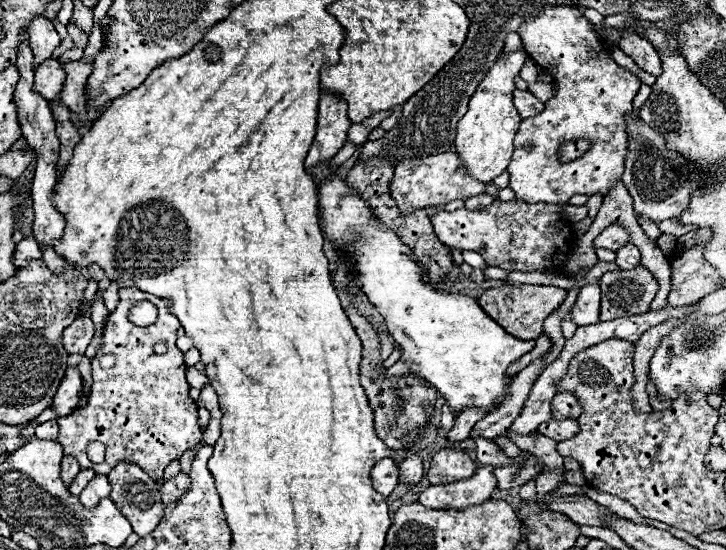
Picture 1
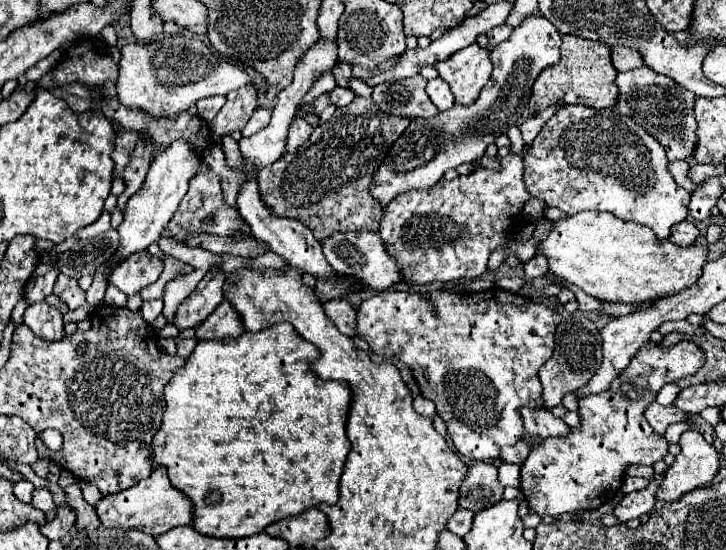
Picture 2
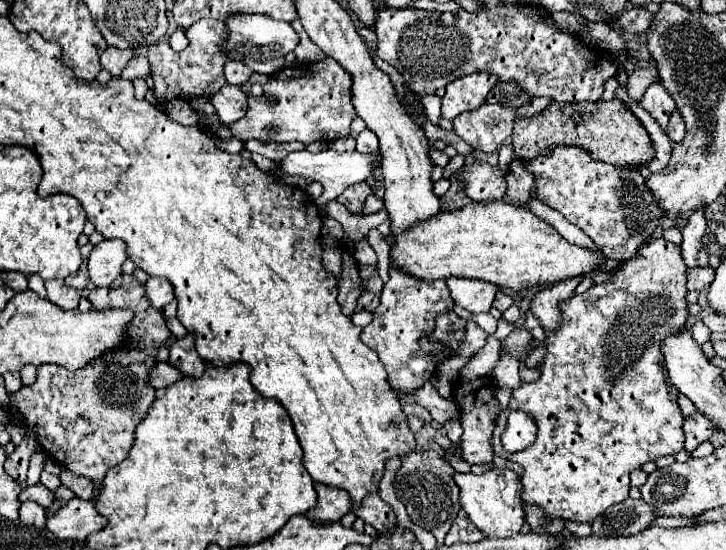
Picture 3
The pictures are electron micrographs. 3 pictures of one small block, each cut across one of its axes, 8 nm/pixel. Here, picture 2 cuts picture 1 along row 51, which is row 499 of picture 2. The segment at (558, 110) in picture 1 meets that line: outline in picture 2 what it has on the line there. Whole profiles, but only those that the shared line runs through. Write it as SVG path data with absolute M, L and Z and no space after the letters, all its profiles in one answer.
M682 340L672 348L660 346L646 346L642 348L644 354L636 354L624 374L620 374L606 392L590 394L580 398L580 428L574 428L568 436L560 438L546 438L536 450L530 452L526 462L522 464L522 494L528 502L532 514L540 516L558 516L564 512L582 512L582 510L596 510L598 506L610 502L622 484L624 468L628 464L654 464L668 454L668 442L664 436L658 436L652 426L644 418L644 410L650 402L656 400L658 390L684 376L692 376L704 364L704 350L690 340Z

